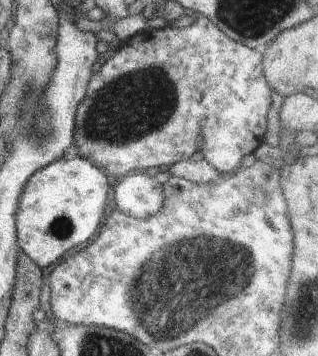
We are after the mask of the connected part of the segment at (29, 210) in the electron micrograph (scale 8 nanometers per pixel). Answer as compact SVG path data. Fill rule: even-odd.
M71 152L31 174L16 211L18 247L41 269L55 265L63 253L87 243L100 229L109 195L106 175L88 159Z

